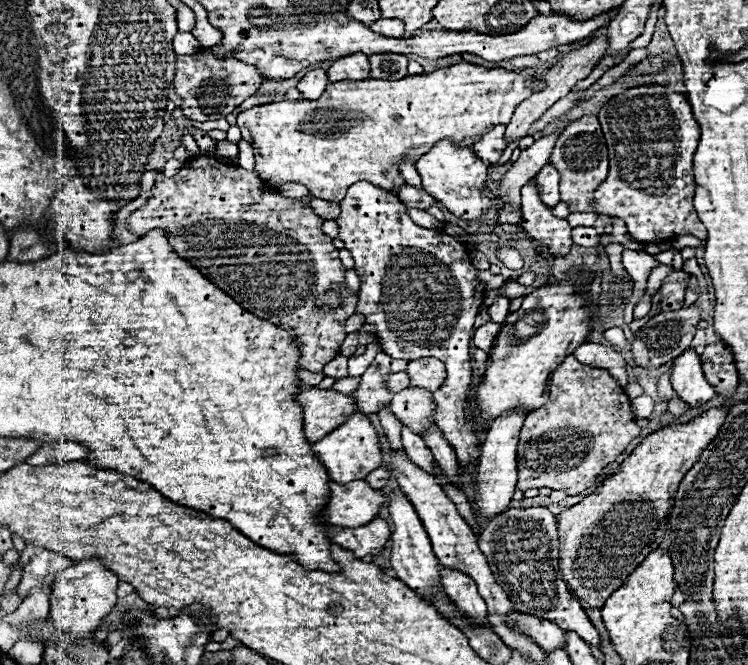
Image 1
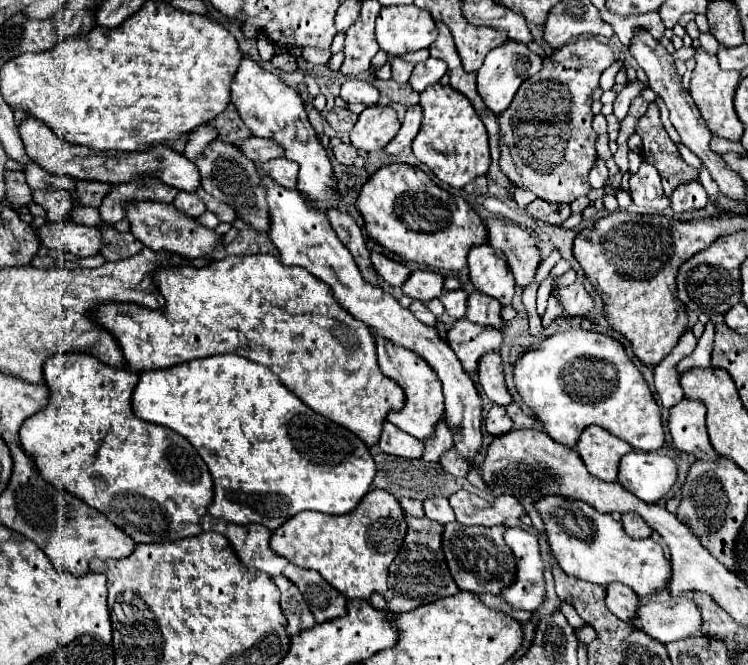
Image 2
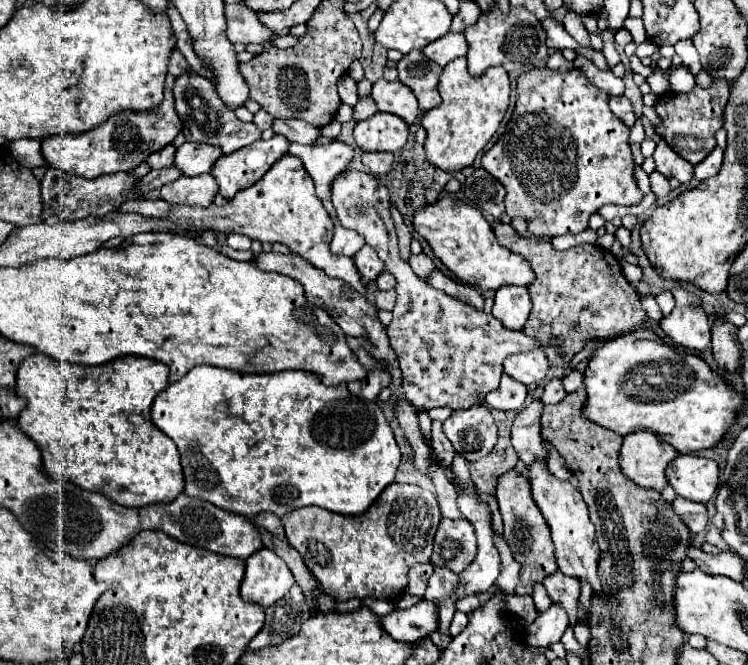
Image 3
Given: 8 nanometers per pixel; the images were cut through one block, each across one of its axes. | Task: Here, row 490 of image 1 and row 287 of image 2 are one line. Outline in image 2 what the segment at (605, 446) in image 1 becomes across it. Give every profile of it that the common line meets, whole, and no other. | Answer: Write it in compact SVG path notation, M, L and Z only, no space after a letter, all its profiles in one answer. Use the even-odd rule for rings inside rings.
M488 218L488 242L502 250L508 258L508 266L516 278L516 284L526 288L536 276L540 252L536 248L536 240L528 230L522 230L516 224L508 224L498 218ZM572 284L568 288L562 288L558 290L558 296L564 306L564 316L584 316L594 308L592 298L582 284Z

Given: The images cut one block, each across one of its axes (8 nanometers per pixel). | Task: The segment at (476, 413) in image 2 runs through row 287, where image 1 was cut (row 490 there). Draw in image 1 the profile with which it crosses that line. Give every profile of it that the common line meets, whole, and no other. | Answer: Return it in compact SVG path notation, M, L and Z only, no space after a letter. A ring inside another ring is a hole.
M364 480L348 484L328 482L328 488L330 498L322 510L322 518L330 526L362 526L362 522L376 518L386 502L382 492L370 488Z

